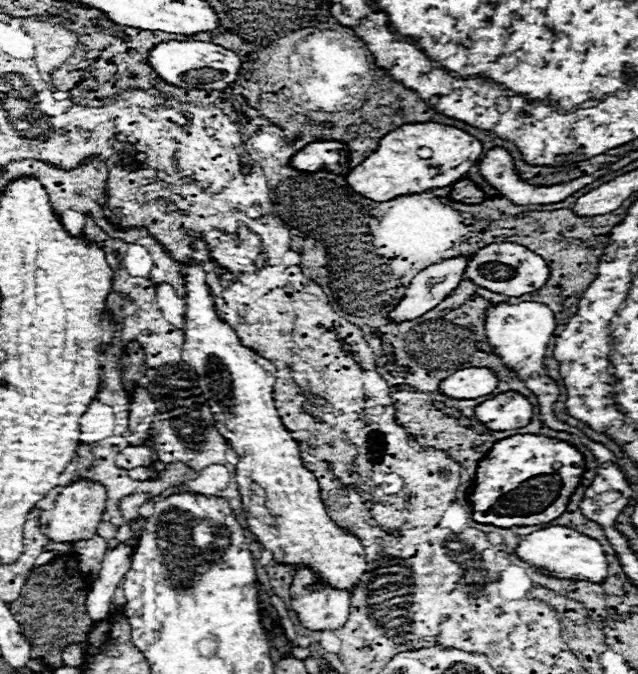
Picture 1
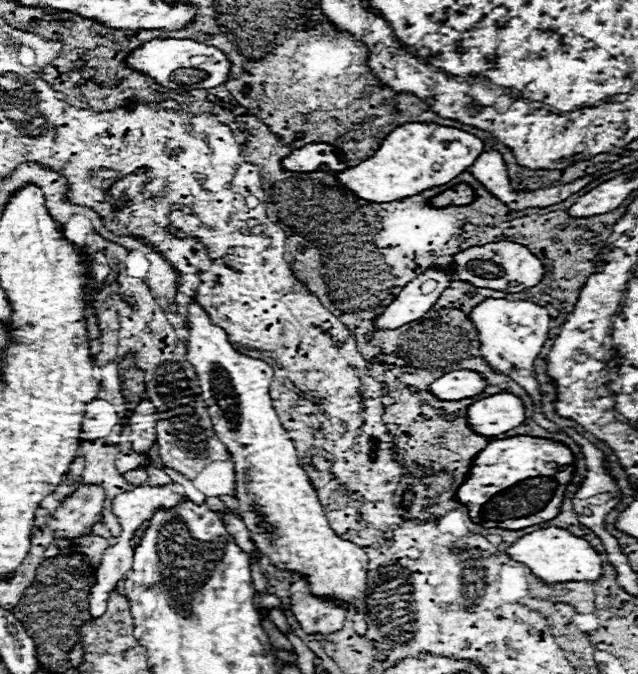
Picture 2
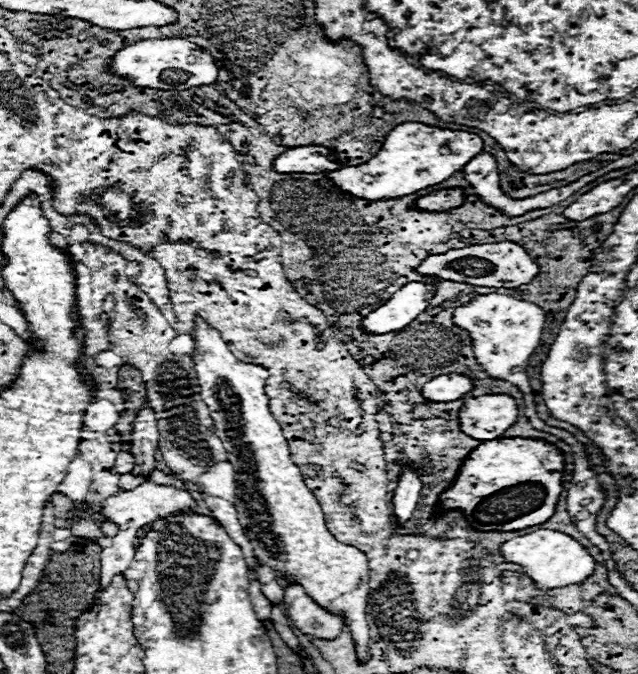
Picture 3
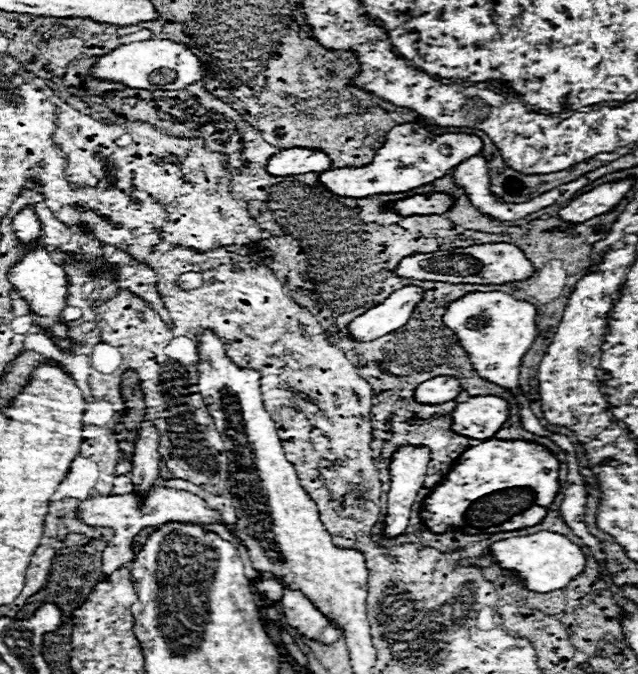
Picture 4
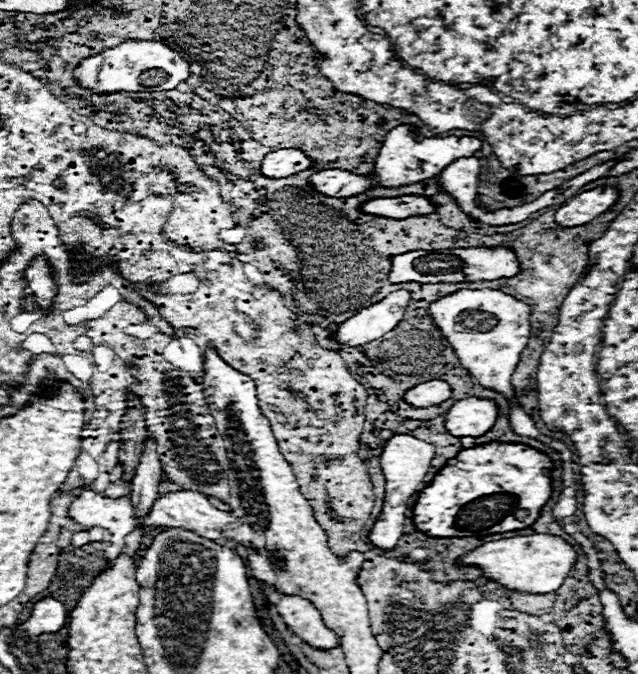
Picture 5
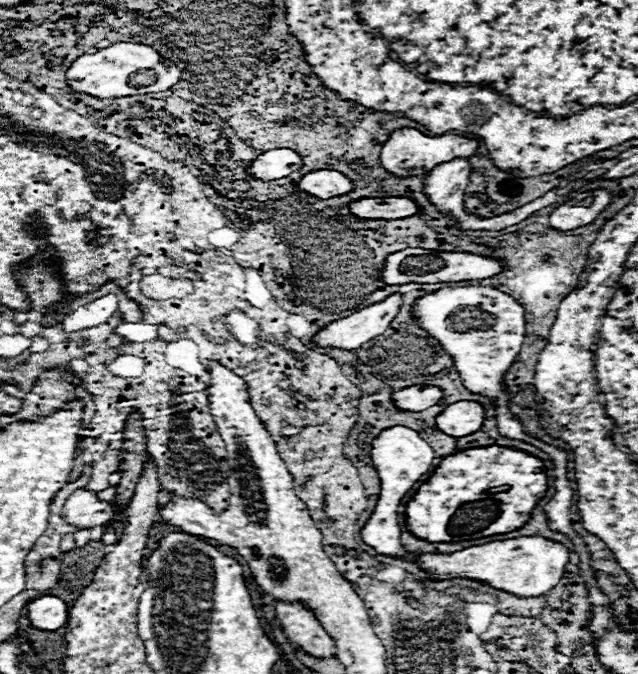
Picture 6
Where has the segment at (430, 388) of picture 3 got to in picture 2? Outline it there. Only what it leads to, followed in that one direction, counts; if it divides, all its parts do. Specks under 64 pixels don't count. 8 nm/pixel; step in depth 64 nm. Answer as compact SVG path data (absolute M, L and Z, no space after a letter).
M454 370L428 386L428 392L438 400L462 400L472 398L484 390L484 380L472 370Z

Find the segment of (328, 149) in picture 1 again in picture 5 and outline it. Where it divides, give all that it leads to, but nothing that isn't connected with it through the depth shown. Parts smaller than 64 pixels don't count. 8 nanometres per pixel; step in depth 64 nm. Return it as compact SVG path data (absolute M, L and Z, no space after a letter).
M278 148L264 156L260 164L260 172L262 176L268 176L268 178L288 178L310 166L312 162L304 152L296 148Z

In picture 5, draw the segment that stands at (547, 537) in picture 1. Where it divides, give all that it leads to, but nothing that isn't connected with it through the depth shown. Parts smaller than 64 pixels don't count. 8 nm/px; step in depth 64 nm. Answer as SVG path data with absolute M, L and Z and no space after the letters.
M530 534L486 542L458 558L458 566L478 566L486 578L524 594L550 594L560 588L576 562L576 550L558 536Z

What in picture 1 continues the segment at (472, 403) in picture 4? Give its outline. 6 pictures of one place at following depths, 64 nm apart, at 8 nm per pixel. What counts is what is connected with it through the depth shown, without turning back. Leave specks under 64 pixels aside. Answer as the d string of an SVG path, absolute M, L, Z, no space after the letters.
M504 392L478 404L474 414L490 432L504 432L526 426L532 418L532 404L518 392Z

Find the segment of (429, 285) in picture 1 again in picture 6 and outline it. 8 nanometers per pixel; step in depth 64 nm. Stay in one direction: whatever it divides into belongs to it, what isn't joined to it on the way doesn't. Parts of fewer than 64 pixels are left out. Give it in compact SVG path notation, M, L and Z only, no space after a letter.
M392 294L386 300L366 306L346 318L324 324L312 338L320 348L356 350L364 342L380 336L394 320L400 308L400 294Z

